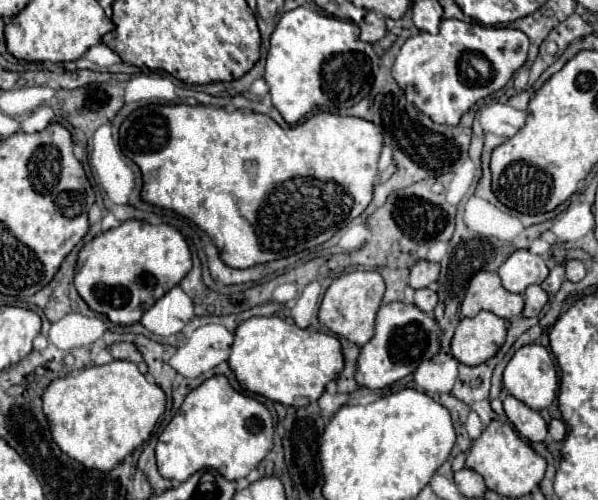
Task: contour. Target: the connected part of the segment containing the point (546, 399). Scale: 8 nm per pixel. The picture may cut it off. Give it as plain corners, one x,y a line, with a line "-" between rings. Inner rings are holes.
527,344
519,348
503,372
503,388
507,394
521,400
531,410
543,410
547,408
555,396
557,396
557,372
553,356
541,346
541,344

